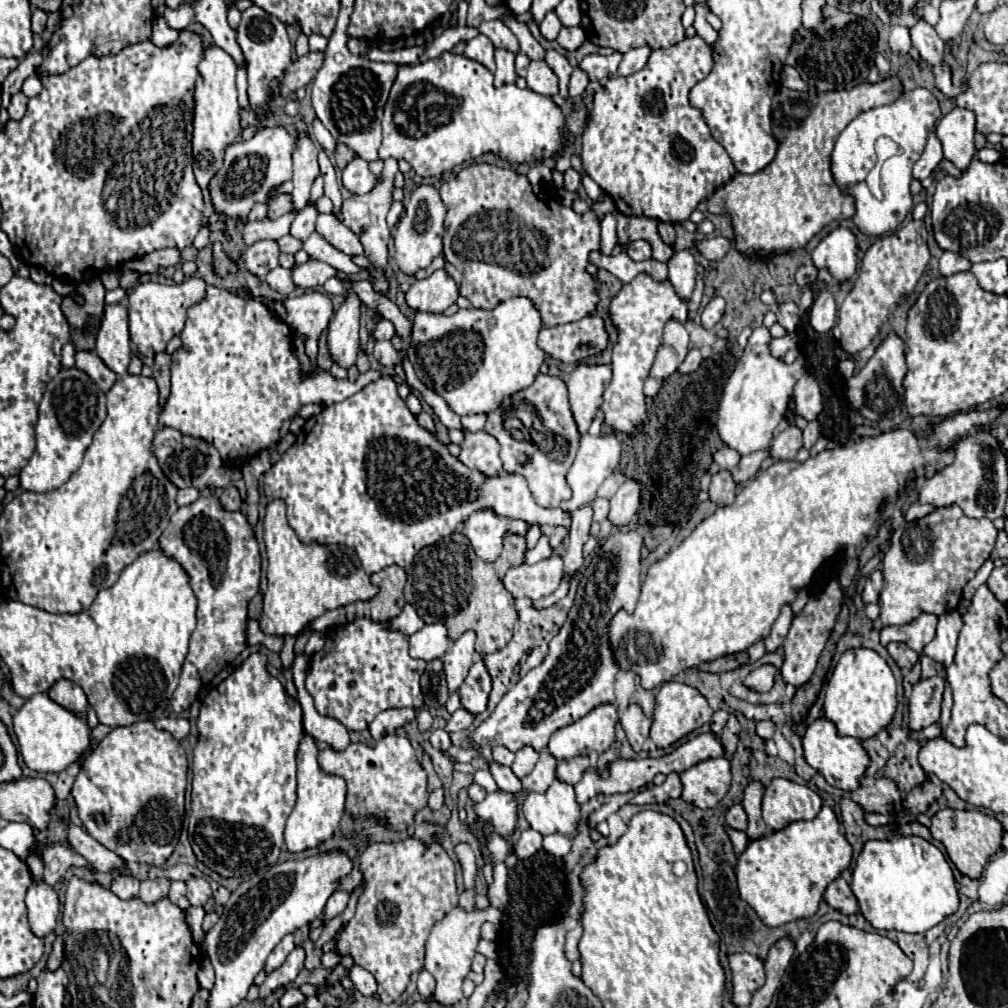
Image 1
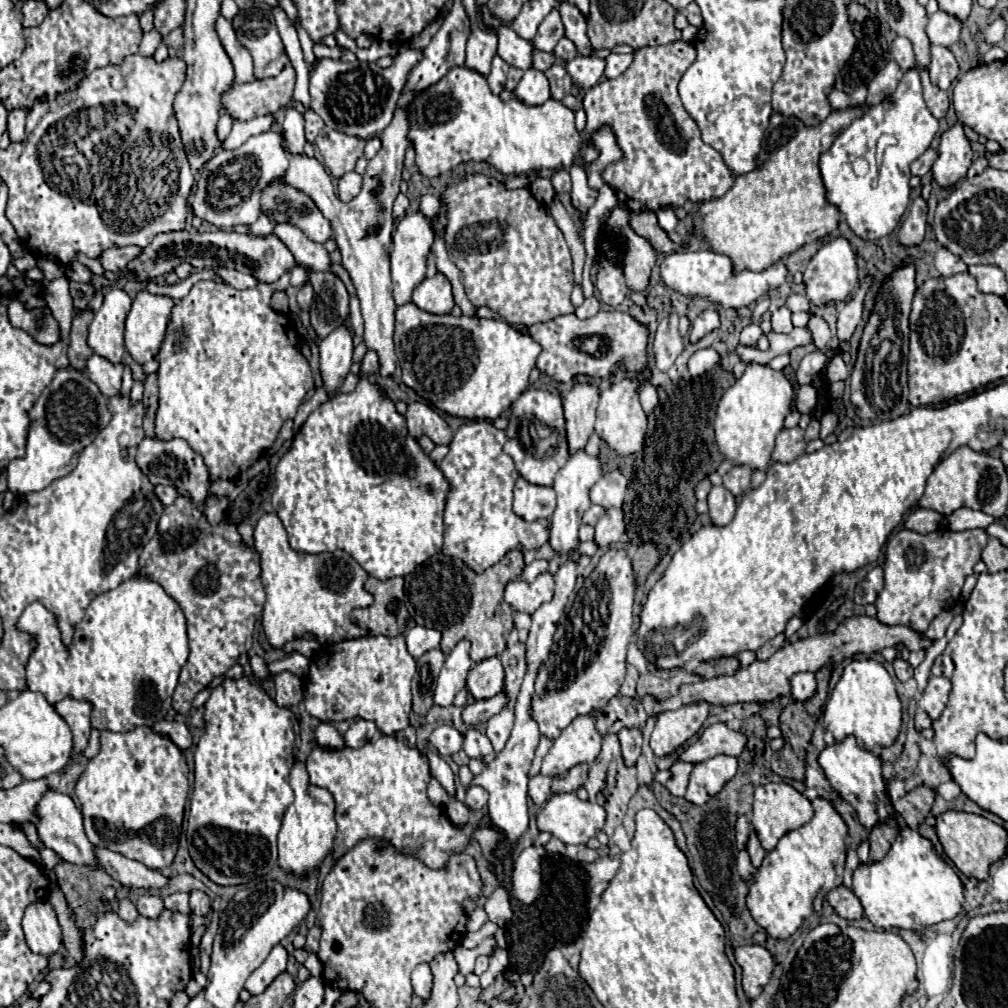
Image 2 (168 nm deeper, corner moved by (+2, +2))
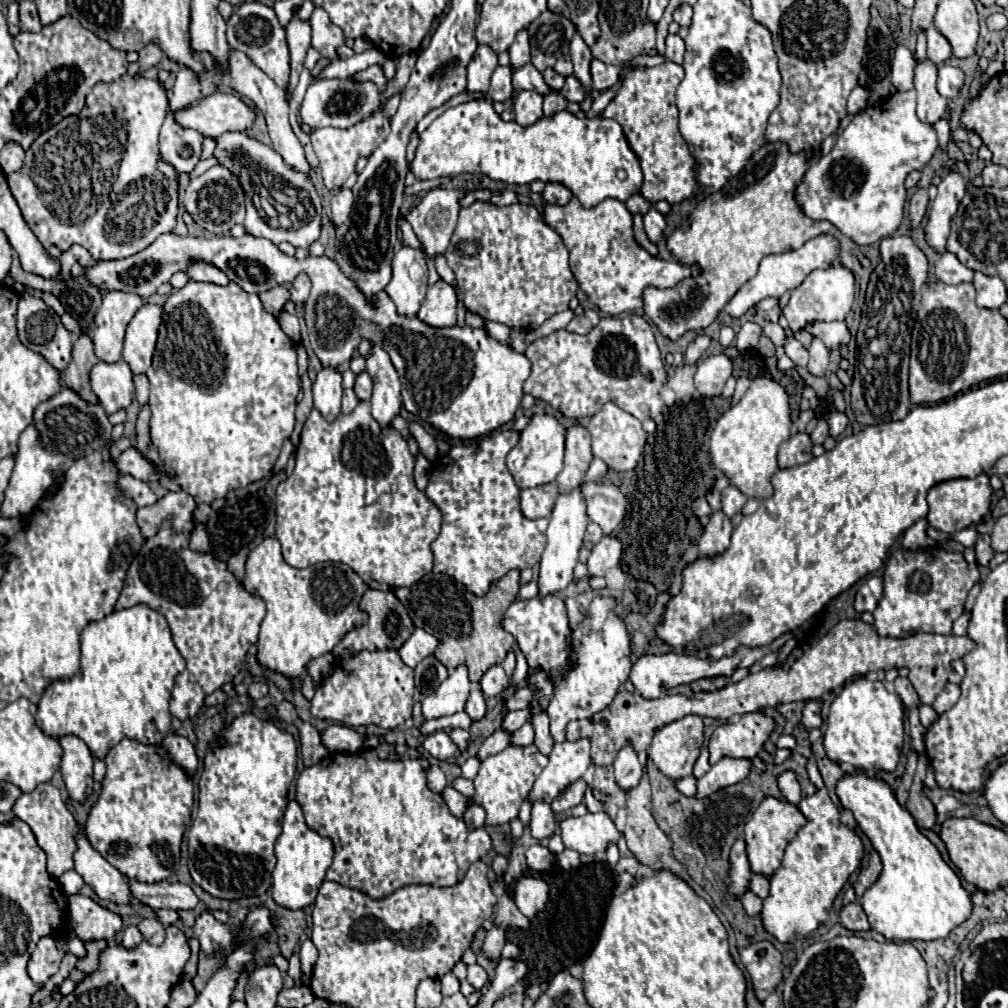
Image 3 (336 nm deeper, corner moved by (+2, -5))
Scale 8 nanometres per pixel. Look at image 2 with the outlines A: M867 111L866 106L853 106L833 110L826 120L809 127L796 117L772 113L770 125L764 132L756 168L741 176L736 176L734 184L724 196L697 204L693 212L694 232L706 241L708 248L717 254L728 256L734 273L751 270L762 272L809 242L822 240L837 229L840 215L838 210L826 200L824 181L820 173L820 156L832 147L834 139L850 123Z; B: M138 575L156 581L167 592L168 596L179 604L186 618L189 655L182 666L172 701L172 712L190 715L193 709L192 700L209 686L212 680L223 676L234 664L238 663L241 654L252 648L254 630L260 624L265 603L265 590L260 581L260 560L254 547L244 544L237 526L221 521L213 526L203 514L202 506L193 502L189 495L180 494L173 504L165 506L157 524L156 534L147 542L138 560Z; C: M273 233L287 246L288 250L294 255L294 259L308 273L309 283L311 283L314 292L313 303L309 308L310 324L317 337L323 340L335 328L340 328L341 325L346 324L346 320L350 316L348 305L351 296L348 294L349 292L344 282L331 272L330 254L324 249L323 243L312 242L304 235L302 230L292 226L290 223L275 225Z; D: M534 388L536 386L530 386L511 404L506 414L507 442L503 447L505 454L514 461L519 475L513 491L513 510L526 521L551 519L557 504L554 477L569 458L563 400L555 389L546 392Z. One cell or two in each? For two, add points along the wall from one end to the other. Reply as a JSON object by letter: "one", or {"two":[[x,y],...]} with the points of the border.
{"A":"one","B":"one","C":{"two":[[302,266],[306,265],[316,271],[330,271]]},"D":{"two":[[519,477],[523,477],[530,483],[545,486],[552,485]]}}

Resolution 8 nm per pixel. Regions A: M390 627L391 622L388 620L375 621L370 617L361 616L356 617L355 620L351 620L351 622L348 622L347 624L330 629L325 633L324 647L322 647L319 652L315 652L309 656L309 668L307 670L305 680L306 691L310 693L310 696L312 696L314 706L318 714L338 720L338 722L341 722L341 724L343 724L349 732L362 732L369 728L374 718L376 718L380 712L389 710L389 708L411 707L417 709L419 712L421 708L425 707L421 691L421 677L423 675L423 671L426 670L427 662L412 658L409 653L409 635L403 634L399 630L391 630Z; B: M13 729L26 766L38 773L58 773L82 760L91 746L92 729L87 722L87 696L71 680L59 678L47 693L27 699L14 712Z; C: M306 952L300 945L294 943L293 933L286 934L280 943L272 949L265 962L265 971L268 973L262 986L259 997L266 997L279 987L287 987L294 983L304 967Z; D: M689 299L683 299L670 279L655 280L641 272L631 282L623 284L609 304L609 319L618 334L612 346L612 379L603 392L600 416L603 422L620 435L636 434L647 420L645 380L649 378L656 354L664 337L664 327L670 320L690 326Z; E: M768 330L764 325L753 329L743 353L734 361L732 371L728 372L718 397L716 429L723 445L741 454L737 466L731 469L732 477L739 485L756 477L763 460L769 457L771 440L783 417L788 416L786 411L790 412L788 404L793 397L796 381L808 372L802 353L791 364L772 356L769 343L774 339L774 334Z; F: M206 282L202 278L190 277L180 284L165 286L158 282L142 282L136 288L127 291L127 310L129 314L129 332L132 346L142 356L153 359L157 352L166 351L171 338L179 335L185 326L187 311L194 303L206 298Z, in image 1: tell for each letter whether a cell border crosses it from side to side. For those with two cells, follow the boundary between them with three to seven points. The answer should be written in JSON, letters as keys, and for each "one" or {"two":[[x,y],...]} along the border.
{"A":"one","B":{"two":[[47,692],[59,705],[82,715],[86,719]]},"C":{"two":[[296,946],[276,969],[268,973]]},"D":"one","E":{"two":[[768,449],[758,449],[741,456]]},"F":"one"}

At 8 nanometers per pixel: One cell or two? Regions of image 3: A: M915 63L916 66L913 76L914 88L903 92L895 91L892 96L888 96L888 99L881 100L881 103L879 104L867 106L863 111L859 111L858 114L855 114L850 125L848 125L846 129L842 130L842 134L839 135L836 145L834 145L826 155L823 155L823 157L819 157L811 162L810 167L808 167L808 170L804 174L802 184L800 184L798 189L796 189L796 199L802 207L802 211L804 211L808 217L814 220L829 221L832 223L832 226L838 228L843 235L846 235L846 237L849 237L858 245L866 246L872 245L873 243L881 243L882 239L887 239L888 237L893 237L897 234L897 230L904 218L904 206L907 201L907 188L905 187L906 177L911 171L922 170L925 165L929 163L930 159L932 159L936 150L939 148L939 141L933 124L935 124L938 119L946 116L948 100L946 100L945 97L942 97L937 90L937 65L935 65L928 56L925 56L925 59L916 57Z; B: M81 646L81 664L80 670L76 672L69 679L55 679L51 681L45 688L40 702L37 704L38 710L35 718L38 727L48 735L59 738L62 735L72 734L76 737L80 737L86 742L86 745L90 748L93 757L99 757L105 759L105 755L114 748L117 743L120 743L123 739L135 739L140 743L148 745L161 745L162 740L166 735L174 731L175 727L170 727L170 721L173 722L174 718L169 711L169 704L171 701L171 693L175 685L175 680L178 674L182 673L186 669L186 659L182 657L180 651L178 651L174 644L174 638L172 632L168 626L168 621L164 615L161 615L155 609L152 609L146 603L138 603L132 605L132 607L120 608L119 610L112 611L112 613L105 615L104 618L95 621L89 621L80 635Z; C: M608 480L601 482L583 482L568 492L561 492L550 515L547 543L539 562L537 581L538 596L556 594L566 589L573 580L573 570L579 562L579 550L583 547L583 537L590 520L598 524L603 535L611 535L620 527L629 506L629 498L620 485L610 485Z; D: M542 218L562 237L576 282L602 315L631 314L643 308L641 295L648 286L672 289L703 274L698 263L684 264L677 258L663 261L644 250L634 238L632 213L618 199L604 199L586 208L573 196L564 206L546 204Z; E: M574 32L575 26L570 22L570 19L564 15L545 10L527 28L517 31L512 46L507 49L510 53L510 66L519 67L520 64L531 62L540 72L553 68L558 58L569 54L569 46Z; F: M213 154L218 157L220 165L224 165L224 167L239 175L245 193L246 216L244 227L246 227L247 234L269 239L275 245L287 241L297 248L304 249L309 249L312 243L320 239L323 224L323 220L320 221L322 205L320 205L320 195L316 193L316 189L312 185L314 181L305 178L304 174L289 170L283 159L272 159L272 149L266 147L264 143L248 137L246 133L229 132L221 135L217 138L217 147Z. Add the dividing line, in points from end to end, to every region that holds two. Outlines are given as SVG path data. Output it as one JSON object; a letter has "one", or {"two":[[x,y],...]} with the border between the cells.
{"A":{"two":[[914,87],[916,92],[916,115],[925,122],[932,124]]},"B":"one","C":{"two":[[583,484],[583,499],[587,516],[590,519]]},"D":"one","E":{"two":[[527,28],[529,45],[531,61]]},"F":"one"}

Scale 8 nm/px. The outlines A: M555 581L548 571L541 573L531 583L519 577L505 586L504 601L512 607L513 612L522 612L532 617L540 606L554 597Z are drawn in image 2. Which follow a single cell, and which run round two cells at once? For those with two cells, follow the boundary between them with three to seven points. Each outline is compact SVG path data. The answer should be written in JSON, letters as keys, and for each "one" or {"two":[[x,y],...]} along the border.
{"A":"one"}

